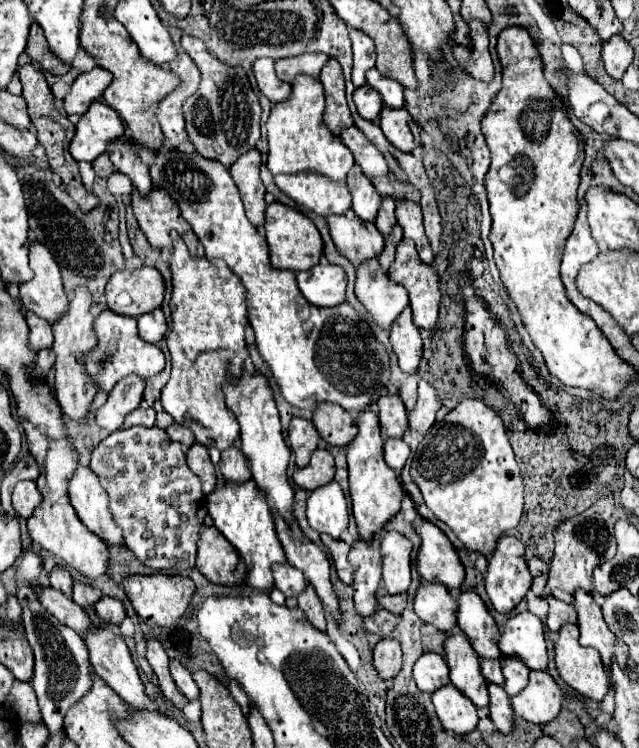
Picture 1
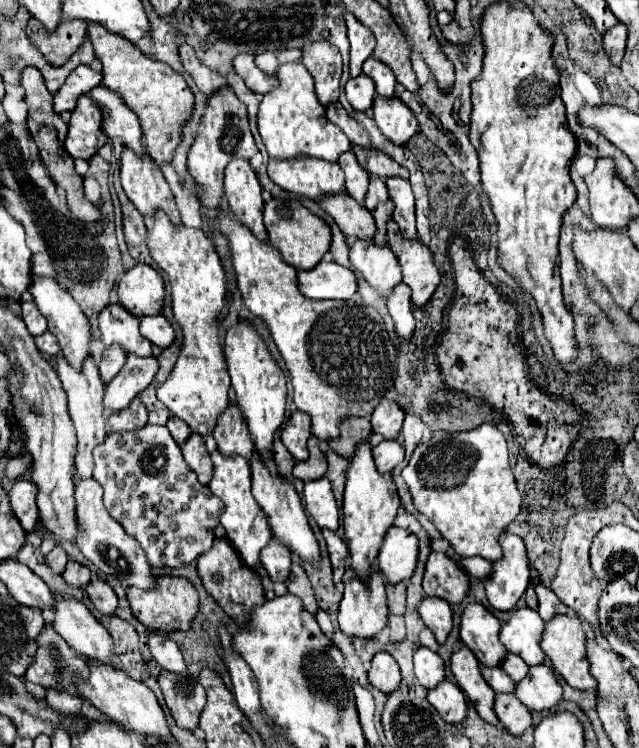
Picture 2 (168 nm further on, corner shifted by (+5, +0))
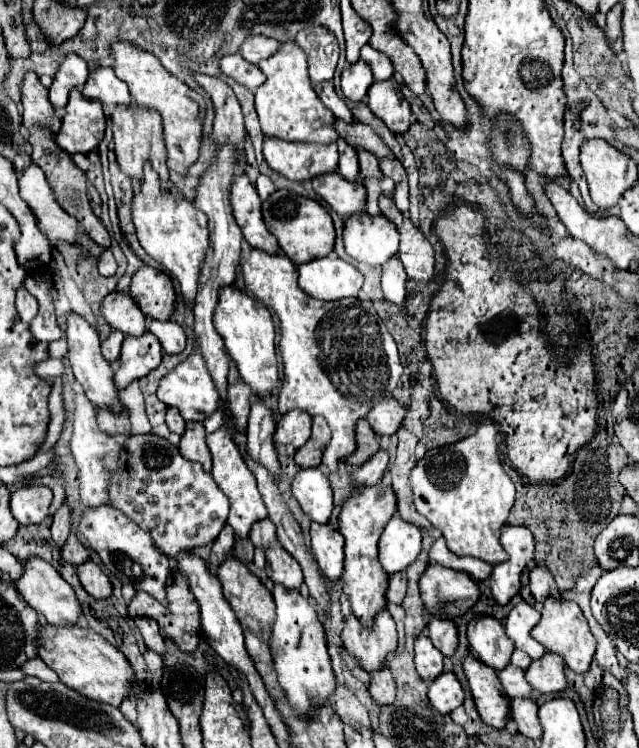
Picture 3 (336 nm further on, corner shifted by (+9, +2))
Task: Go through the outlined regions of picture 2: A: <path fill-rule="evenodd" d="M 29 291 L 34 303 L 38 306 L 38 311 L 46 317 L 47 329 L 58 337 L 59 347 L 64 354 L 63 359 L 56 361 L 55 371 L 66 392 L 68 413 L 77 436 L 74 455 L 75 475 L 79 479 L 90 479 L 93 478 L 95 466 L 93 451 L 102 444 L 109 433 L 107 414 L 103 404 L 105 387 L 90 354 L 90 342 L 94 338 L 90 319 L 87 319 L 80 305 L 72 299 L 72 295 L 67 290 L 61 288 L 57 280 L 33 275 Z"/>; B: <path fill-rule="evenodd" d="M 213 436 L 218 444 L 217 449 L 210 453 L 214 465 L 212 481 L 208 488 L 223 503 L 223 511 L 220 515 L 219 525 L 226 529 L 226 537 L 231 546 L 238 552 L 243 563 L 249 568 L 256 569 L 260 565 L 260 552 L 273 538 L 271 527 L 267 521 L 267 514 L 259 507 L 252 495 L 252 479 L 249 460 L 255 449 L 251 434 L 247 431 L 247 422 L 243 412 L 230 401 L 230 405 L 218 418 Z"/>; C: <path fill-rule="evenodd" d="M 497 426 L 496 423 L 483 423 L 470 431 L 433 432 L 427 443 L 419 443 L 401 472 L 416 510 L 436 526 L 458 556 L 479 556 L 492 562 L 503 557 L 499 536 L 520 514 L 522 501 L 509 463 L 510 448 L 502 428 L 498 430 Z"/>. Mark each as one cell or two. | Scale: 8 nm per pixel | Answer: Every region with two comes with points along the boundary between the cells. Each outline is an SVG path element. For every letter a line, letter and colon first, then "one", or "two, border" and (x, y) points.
A: two, border (90, 357), (84, 361), (80, 371), (63, 359)
B: two, border (216, 449), (224, 455), (241, 455), (248, 460)
C: one

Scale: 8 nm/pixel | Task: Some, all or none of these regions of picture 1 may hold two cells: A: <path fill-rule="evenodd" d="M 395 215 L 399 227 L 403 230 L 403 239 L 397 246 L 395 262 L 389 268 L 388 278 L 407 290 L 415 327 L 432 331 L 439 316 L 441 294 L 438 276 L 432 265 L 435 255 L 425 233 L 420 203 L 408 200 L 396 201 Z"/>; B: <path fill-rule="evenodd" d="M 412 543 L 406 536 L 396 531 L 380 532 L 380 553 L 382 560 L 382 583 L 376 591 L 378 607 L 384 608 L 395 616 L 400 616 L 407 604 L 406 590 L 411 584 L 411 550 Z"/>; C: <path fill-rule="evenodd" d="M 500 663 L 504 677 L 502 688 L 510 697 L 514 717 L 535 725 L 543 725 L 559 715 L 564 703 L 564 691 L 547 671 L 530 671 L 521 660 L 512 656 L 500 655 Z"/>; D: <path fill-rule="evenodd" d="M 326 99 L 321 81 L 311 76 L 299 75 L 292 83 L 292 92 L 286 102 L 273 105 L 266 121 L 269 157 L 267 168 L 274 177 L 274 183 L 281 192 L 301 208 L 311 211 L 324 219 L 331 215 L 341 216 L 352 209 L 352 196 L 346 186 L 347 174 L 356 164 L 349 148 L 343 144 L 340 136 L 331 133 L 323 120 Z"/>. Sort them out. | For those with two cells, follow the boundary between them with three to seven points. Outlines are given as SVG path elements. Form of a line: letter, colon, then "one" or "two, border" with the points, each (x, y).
A: two, border (403, 238), (410, 239), (414, 244), (418, 257), (431, 265)
B: two, border (383, 582), (384, 588), (388, 592), (392, 594), (405, 593)
C: two, border (530, 671), (527, 674), (526, 685), (510, 697)
D: two, border (274, 177), (278, 173), (312, 171), (345, 184)

